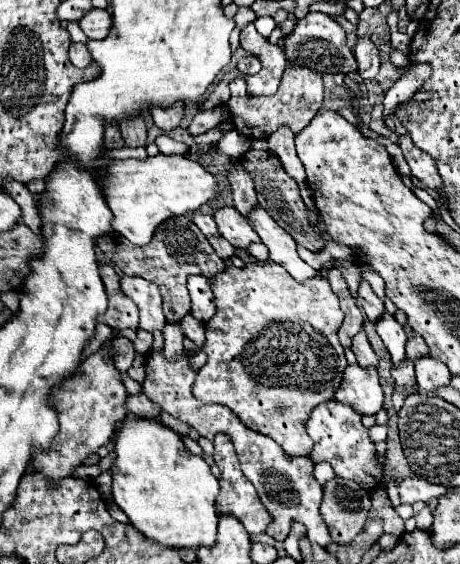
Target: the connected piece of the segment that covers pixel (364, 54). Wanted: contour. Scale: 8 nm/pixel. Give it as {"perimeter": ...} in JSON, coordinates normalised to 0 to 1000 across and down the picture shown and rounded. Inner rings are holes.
{"perimeter":[[[783,66],[770,98],[774,98],[774,108],[778,108],[783,137],[791,144],[796,140],[813,140],[822,133],[822,122],[826,122],[826,98],[822,98],[817,80],[804,69],[787,69]]]}

